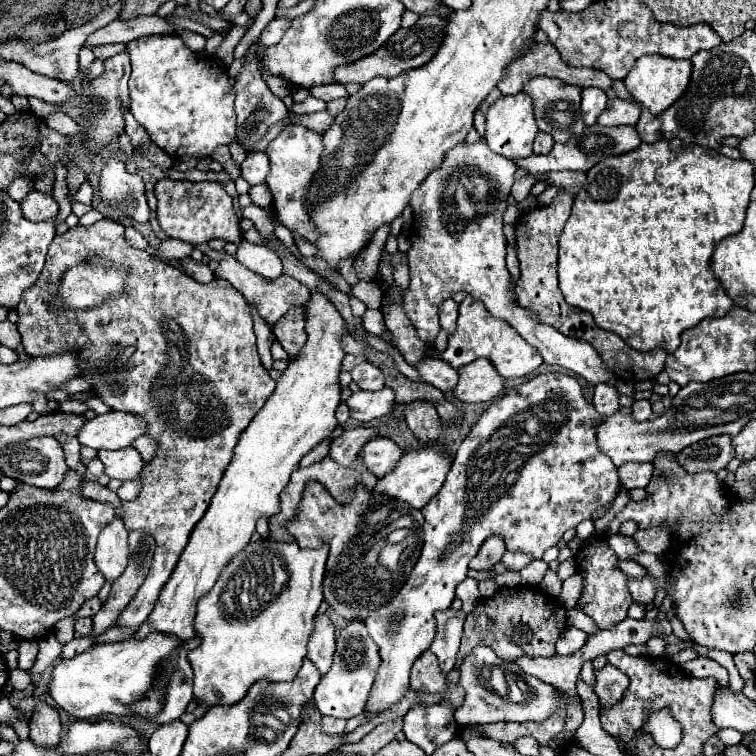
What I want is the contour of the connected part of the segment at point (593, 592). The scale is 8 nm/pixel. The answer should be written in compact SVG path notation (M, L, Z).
M594 535L592 541L584 541L582 549L574 555L578 573L582 573L582 595L578 599L578 609L592 617L598 629L612 629L628 617L628 607L632 605L632 595L628 593L628 575L618 569L618 557L608 549L604 535Z

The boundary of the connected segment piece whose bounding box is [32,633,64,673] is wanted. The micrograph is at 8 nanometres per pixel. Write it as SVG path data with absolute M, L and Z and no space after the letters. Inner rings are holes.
M50 633L50 635L48 635L48 637L44 637L44 639L40 639L38 643L40 643L40 651L38 651L38 657L36 657L36 663L34 663L32 671L42 673L48 665L52 665L52 663L54 663L54 659L58 659L58 657L60 657L60 653L62 653L62 647L64 647L64 645L56 639L56 635L54 635L54 633Z

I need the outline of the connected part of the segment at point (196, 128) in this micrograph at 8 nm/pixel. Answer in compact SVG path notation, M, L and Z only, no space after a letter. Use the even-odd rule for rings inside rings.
M148 35L130 41L128 55L132 63L130 111L170 157L208 157L218 145L228 145L236 137L234 89L218 61L194 57L178 35Z

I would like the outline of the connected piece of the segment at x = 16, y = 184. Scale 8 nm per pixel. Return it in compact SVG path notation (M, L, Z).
M18 177L8 188L7 193L17 202L23 201L26 195L33 189L33 180L28 177Z

